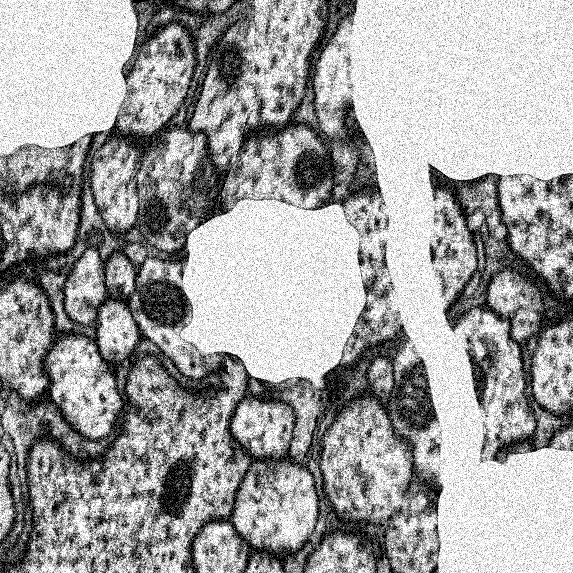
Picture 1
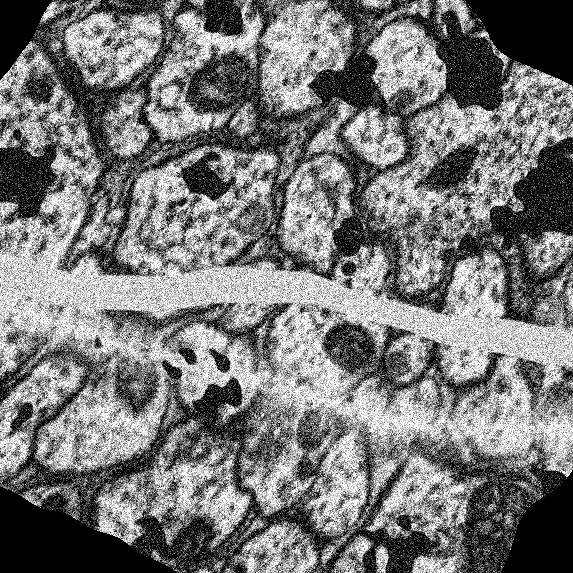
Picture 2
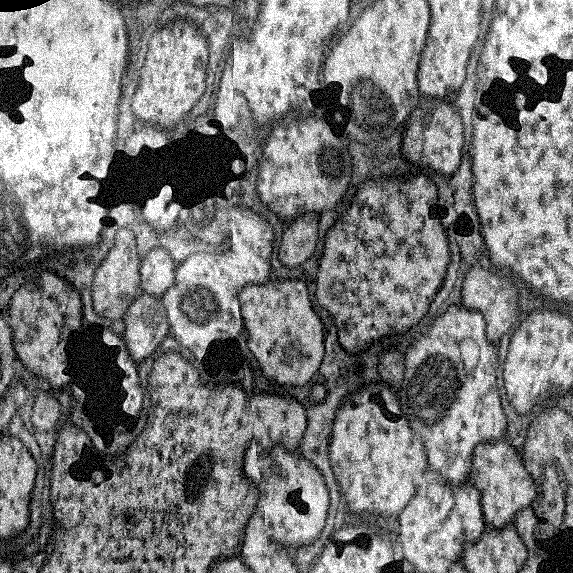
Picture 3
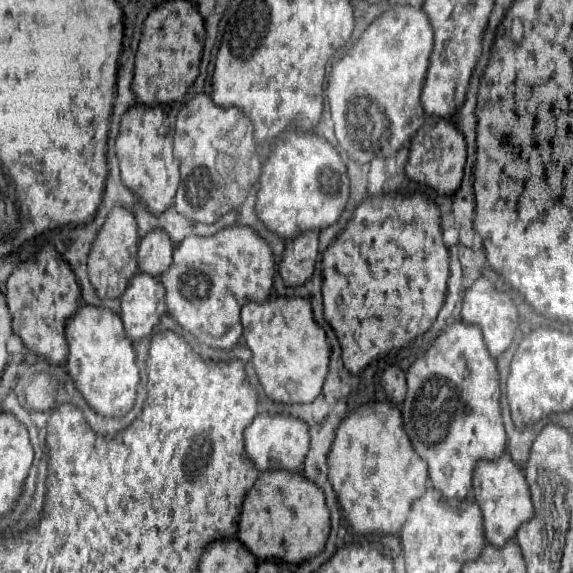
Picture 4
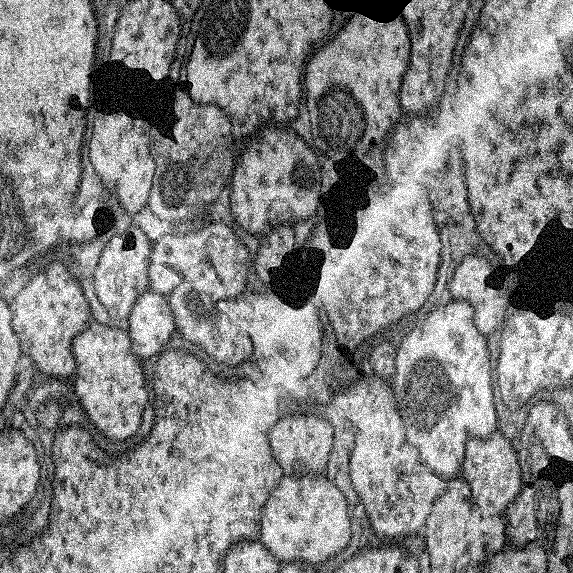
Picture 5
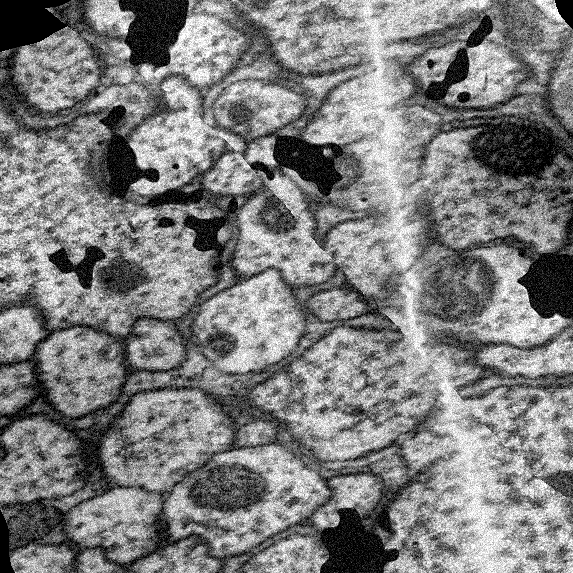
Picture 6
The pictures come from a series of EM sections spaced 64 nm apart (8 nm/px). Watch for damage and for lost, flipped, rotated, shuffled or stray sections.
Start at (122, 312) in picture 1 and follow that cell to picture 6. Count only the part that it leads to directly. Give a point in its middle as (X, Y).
(239, 173)

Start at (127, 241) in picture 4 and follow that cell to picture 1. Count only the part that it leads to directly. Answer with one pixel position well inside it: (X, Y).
(86, 288)

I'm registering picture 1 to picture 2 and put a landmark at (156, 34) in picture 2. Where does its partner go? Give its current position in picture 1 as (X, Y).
(541, 396)

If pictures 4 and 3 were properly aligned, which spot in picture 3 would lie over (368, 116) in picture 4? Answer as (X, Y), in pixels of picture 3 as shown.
(366, 96)

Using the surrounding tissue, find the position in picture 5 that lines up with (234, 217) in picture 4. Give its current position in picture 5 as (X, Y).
(210, 214)

